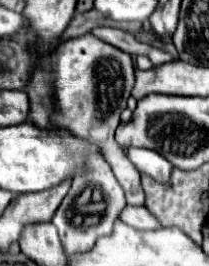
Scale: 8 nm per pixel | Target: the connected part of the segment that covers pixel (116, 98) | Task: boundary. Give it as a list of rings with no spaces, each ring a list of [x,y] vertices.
[[[87,33],[63,41],[53,53],[49,67],[55,73],[53,85],[55,85],[55,103],[59,111],[53,115],[53,121],[59,127],[71,131],[75,137],[87,139],[89,143],[97,145],[101,149],[101,155],[111,163],[111,169],[125,191],[127,205],[143,205],[145,193],[141,189],[139,171],[133,163],[129,163],[127,155],[115,143],[113,137],[119,125],[119,115],[127,107],[127,99],[135,85],[133,57]]]

